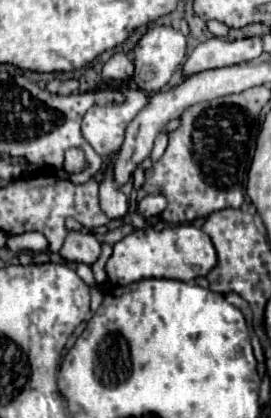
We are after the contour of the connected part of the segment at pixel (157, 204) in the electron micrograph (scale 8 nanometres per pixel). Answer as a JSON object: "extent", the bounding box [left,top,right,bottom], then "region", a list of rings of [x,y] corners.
{"extent":[138,195,166,217],"region":[[[146,195],[140,205],[138,205],[138,211],[144,215],[144,217],[154,217],[154,215],[160,215],[162,211],[166,209],[166,201],[162,195]]]}

